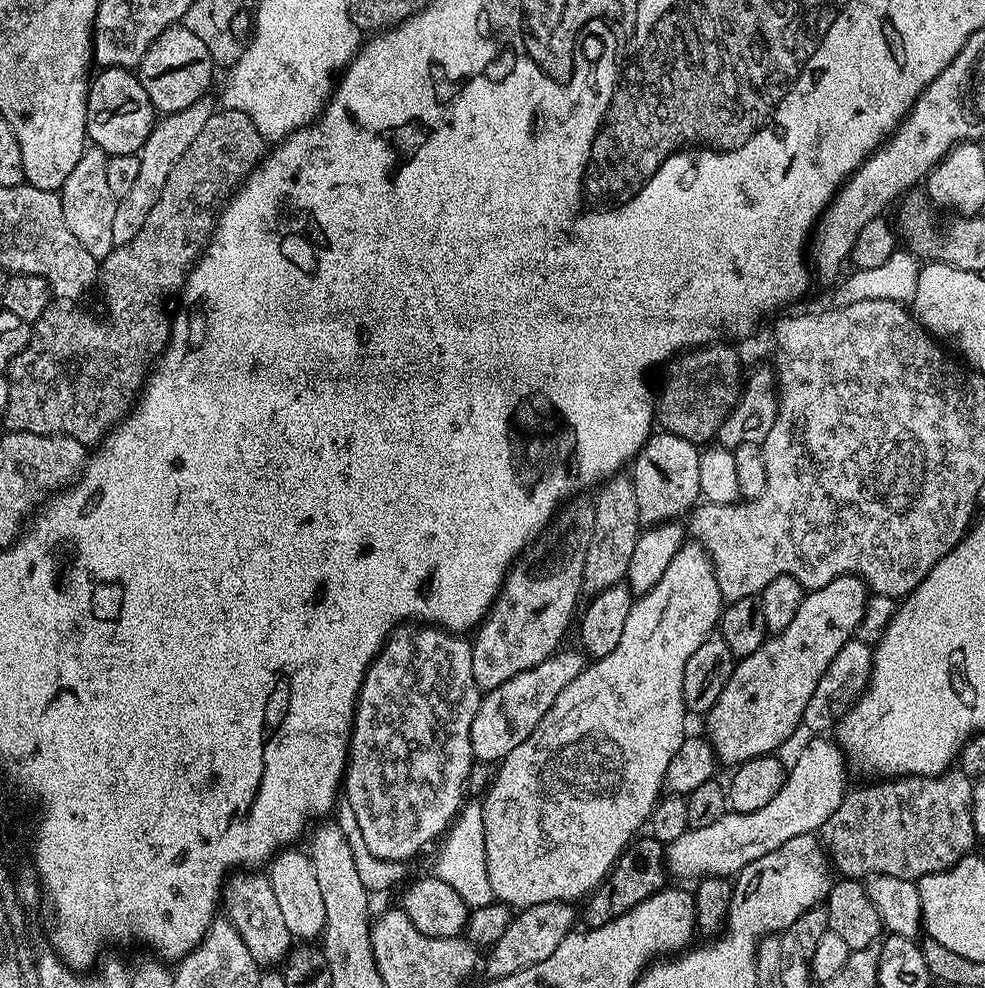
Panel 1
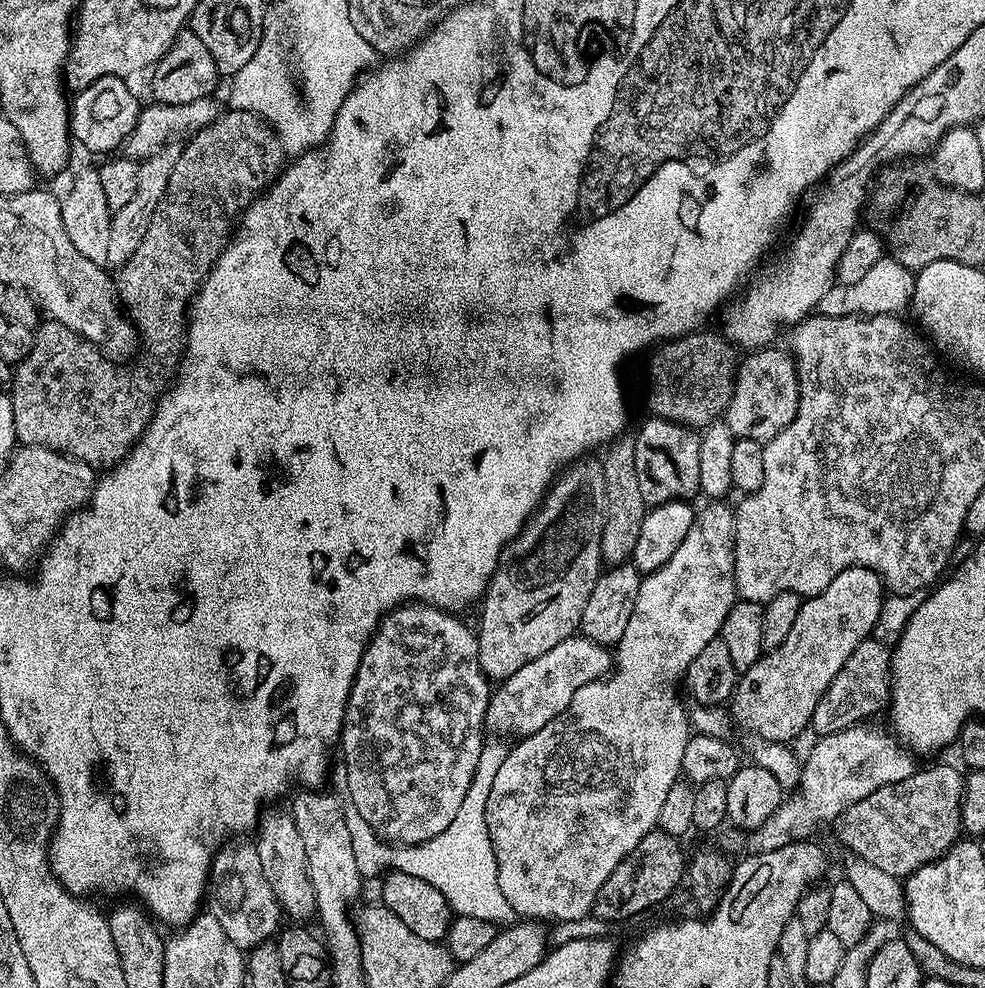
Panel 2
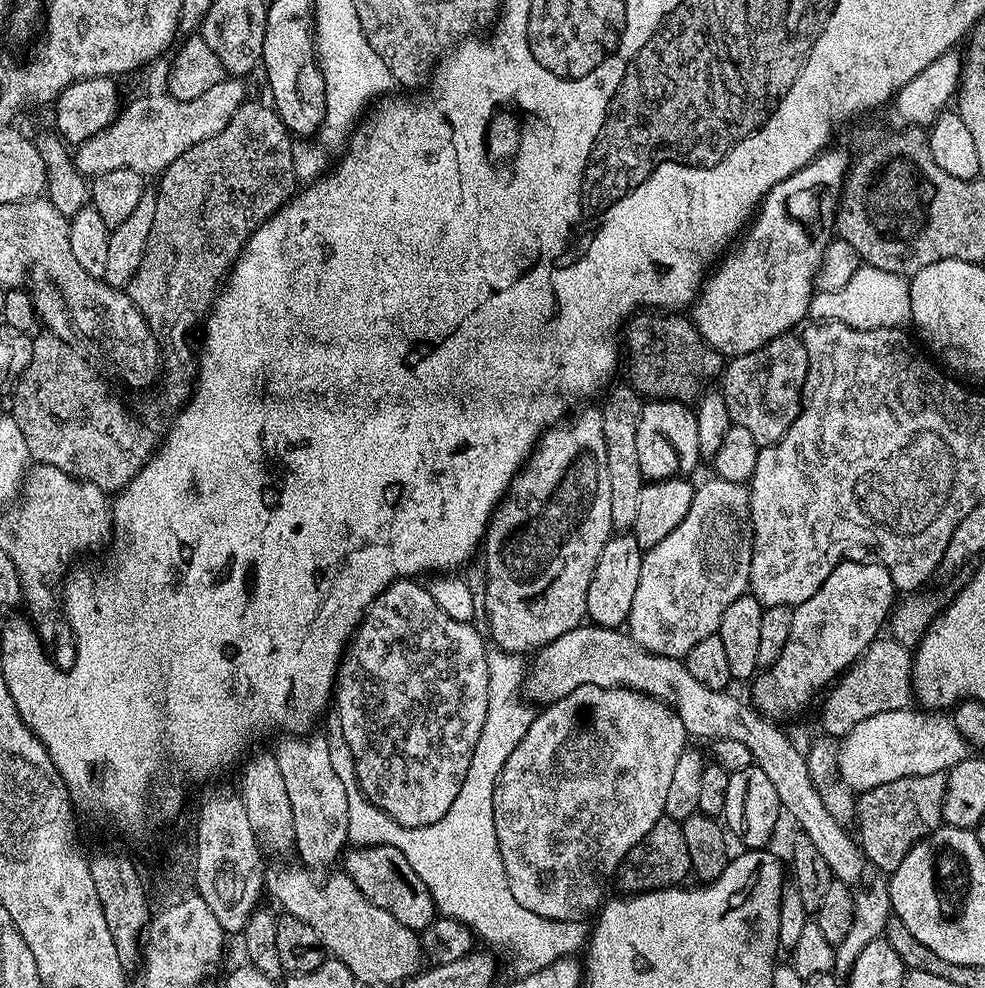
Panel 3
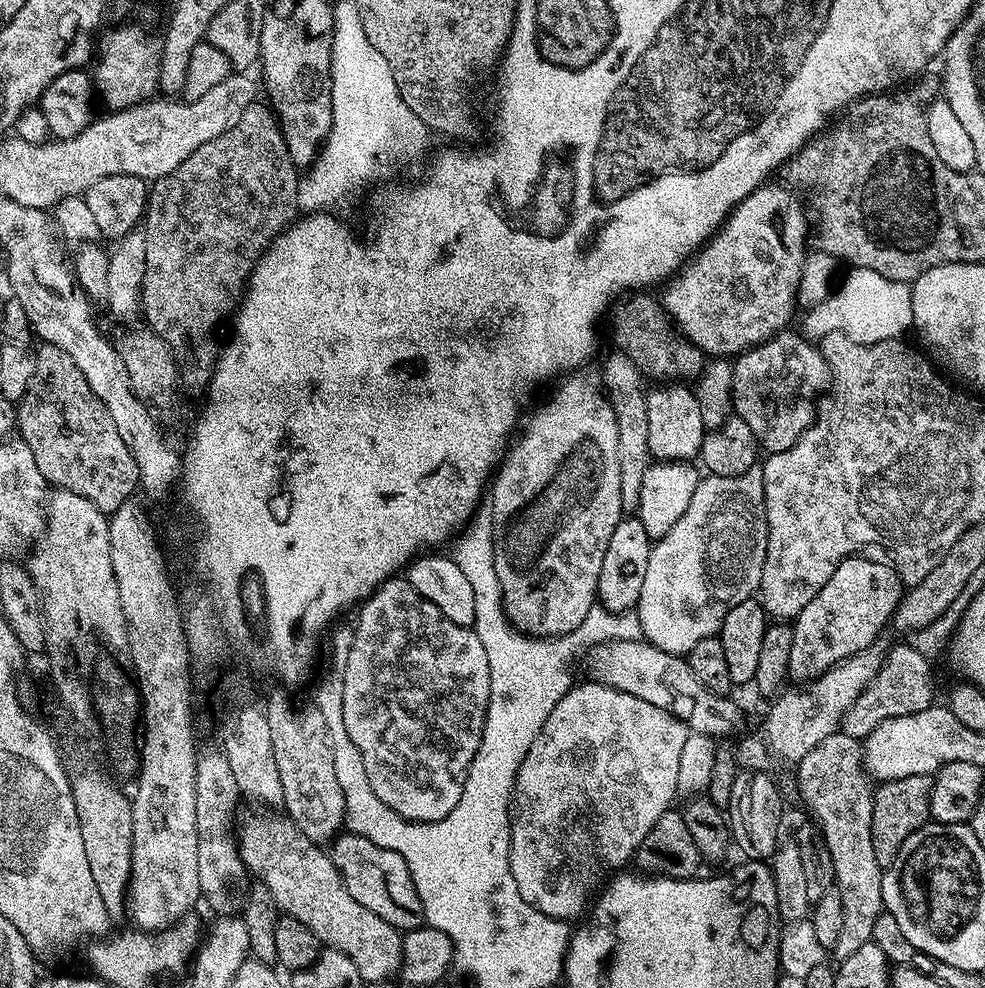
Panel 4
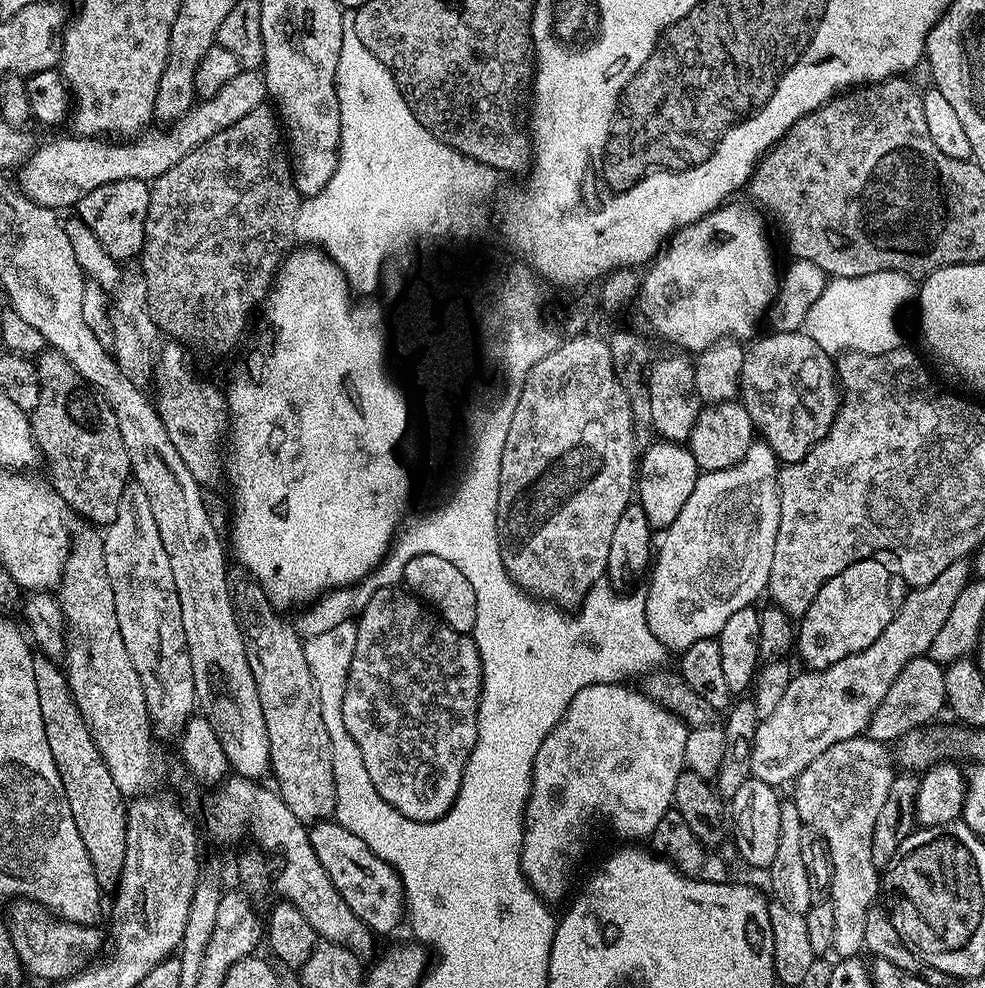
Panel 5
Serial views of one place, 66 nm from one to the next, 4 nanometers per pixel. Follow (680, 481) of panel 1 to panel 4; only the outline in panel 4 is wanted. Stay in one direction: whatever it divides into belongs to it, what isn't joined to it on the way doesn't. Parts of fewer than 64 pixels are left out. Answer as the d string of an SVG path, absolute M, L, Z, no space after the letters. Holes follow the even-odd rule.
M664 382L653 388L647 393L646 402L649 457L656 462L695 461L700 455L700 447L706 435L695 391L684 382Z

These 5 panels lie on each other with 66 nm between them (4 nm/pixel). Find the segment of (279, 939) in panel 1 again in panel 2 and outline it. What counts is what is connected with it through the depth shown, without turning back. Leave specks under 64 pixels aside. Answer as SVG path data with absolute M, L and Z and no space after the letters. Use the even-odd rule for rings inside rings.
M244 842L226 844L216 852L204 900L207 913L216 918L226 936L242 951L248 952L269 941L279 931L282 909L265 877L255 845L240 843Z

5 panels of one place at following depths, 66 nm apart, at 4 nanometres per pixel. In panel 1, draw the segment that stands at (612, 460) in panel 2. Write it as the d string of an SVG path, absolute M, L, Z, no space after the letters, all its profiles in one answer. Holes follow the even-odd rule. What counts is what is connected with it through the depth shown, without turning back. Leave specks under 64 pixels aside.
M619 472L612 476L599 487L597 494L598 498L596 497L594 502L595 524L592 527L591 542L587 548L583 570L583 593L588 596L596 595L625 581L635 543L642 531L638 500L631 477L627 473Z

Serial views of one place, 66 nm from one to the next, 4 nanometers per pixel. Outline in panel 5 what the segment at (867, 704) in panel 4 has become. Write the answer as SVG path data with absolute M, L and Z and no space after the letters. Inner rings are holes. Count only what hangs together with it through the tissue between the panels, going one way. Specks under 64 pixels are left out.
M928 655L919 656L910 662L897 676L890 686L889 692L883 698L876 712L869 720L866 735L871 740L881 742L899 741L907 732L923 729L946 708L946 682L944 668L935 664Z

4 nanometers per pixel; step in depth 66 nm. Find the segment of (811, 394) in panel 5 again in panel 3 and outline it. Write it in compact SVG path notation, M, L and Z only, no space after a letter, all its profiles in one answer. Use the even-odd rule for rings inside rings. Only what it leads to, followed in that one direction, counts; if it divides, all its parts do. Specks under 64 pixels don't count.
M796 334L779 336L758 350L750 350L750 354L731 357L722 373L722 393L731 423L750 430L761 446L776 444L798 418L807 373L806 346Z

